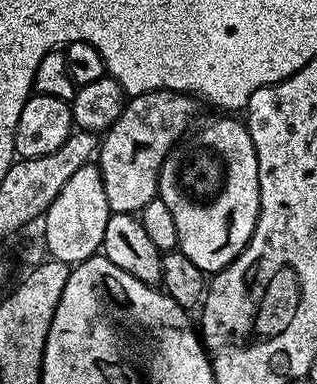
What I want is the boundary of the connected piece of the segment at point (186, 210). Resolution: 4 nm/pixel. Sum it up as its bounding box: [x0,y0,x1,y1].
[157,115,260,275]

